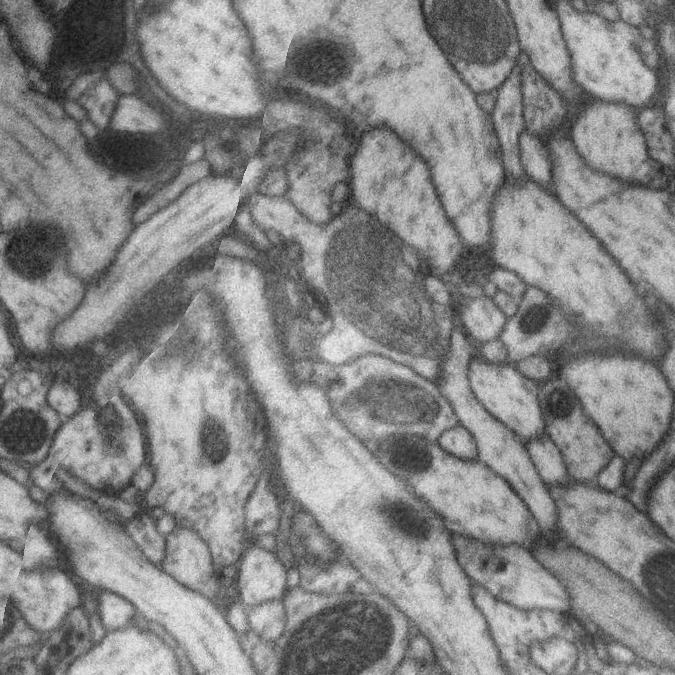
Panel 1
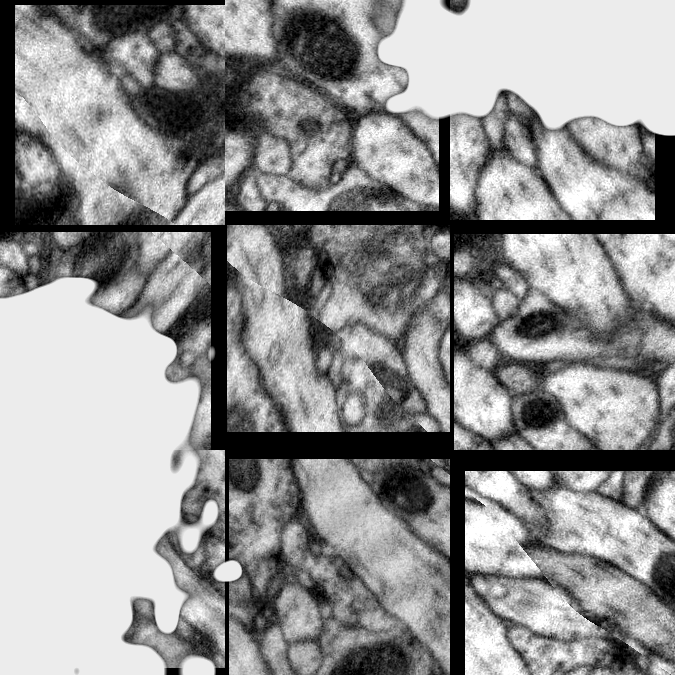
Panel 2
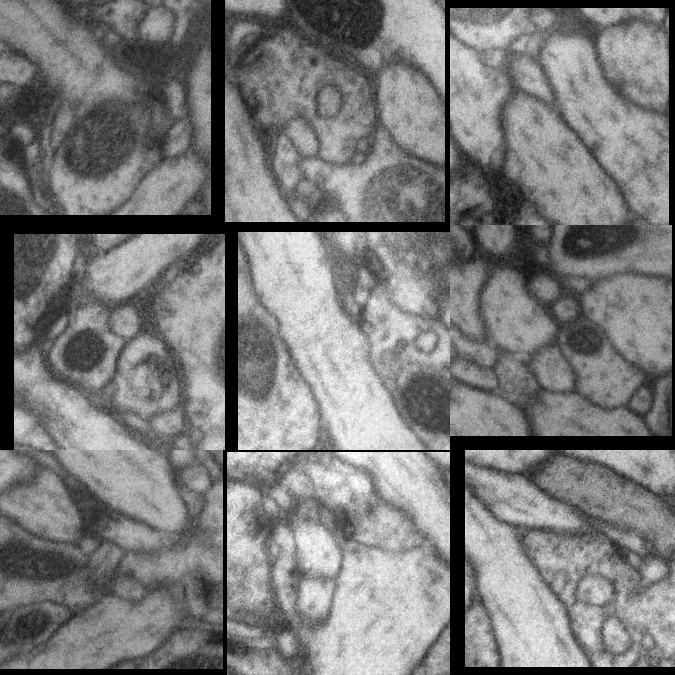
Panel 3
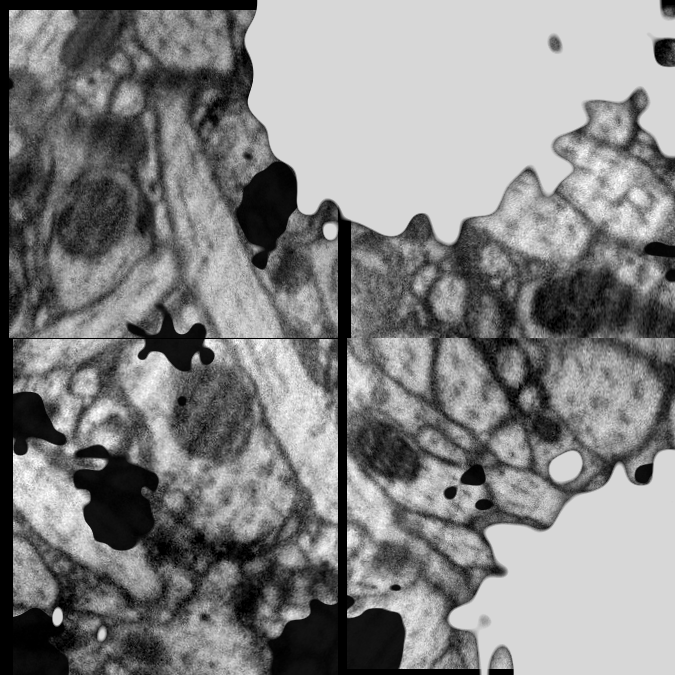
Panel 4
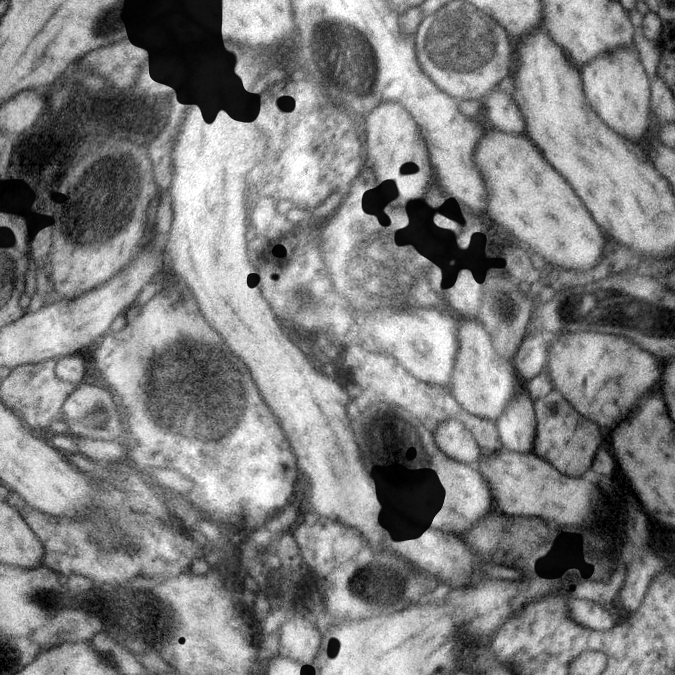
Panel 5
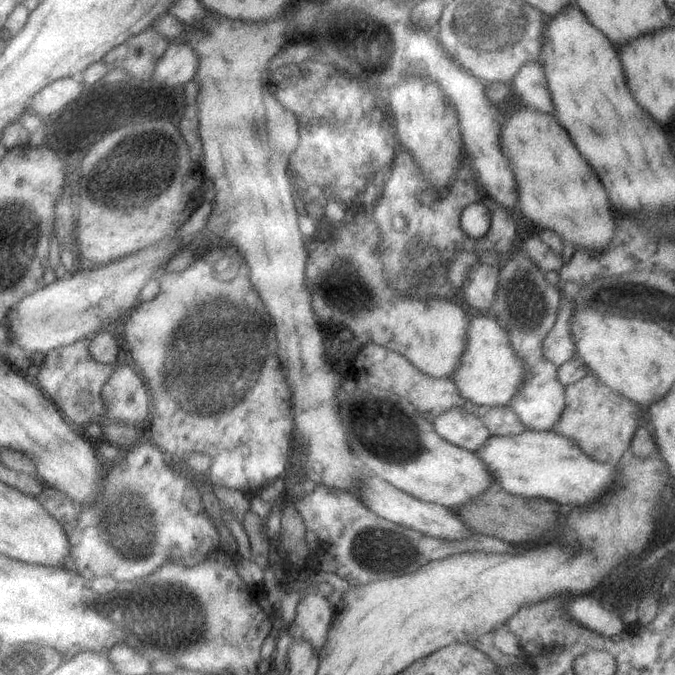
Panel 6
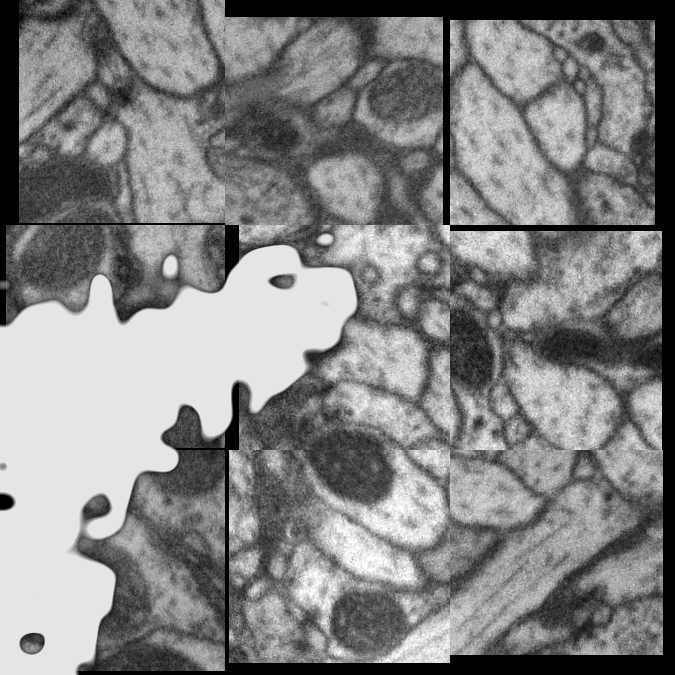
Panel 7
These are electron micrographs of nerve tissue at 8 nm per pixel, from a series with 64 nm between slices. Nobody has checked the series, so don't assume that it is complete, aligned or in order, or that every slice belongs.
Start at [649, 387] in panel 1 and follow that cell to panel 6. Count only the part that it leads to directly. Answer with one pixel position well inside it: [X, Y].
[636, 357]

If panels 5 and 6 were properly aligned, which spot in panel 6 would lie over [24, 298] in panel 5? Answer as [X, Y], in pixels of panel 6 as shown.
[47, 264]

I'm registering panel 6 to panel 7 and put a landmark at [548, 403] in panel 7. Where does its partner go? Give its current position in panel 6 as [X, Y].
[606, 346]

